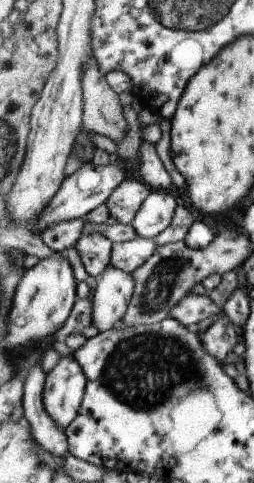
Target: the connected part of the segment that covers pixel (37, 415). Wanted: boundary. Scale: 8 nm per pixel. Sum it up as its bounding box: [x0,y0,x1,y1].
[25,363,69,459]

